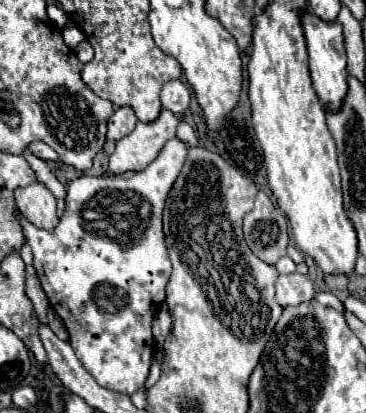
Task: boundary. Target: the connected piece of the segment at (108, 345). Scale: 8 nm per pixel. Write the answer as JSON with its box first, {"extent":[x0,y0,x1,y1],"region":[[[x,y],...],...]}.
{"extent":[20,137,188,395],"region":[[[174,137],[174,139],[170,139],[162,147],[160,155],[146,169],[134,173],[132,177],[90,177],[90,175],[82,175],[82,177],[74,179],[68,185],[66,211],[64,211],[58,227],[52,229],[52,231],[38,229],[32,223],[28,223],[24,217],[20,217],[22,219],[22,227],[24,227],[26,241],[30,243],[32,253],[34,253],[34,269],[38,273],[38,279],[42,283],[42,289],[48,295],[50,307],[64,321],[64,325],[66,325],[66,329],[70,333],[70,345],[72,345],[76,357],[86,367],[86,371],[98,381],[98,385],[102,385],[106,389],[112,389],[112,391],[118,391],[118,393],[124,393],[124,395],[132,395],[138,389],[142,389],[144,387],[144,381],[148,377],[148,371],[150,371],[150,361],[152,361],[152,353],[154,353],[152,319],[158,313],[162,301],[166,299],[166,283],[168,283],[170,273],[172,273],[172,265],[170,265],[168,251],[166,251],[166,245],[164,245],[164,235],[162,235],[162,211],[164,211],[164,203],[166,203],[166,197],[168,197],[168,191],[172,189],[172,183],[176,181],[176,175],[180,175],[180,171],[182,171],[182,165],[186,161],[186,155],[188,155],[188,145],[184,141],[180,141],[178,137]]]}

